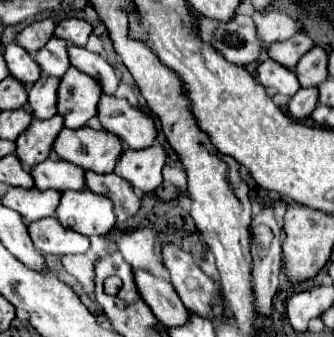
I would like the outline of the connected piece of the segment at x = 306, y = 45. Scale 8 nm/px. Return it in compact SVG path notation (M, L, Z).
M295 34L289 40L283 42L273 42L267 48L267 56L279 64L283 64L285 68L293 68L299 58L309 52L309 48L313 48L313 40L307 34Z

